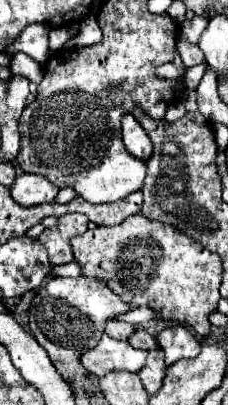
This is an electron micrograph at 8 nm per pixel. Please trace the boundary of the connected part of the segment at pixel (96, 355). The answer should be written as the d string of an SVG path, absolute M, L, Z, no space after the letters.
M104 333L96 347L82 351L80 359L90 375L102 377L116 369L126 369L130 373L138 373L144 367L146 355L148 355L148 351L134 349L130 343L116 341Z

